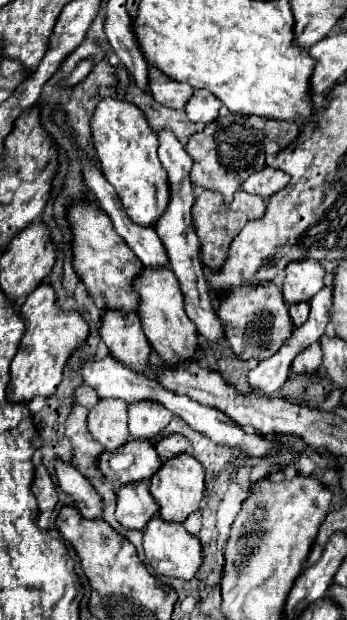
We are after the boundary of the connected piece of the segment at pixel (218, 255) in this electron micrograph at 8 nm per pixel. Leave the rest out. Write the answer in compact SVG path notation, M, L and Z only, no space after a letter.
M203 190L193 204L193 224L197 228L197 236L201 240L201 260L207 270L219 270L223 266L223 260L227 258L227 248L231 246L231 240L243 230L243 226L249 220L261 218L265 212L265 200L261 196L251 196L243 190L235 194L235 200L231 204L223 202L223 196L213 190Z

